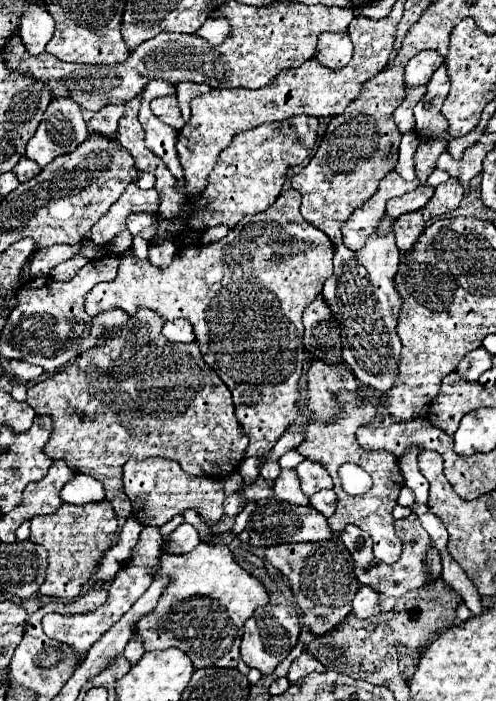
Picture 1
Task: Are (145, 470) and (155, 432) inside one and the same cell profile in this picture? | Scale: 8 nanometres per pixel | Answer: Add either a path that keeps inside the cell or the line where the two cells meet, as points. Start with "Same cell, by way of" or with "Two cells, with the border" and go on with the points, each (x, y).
Two cells, with the border (124, 488), (124, 486), (122, 485), (123, 466), (129, 460), (141, 461), (146, 460), (147, 458), (162, 456), (176, 461)

